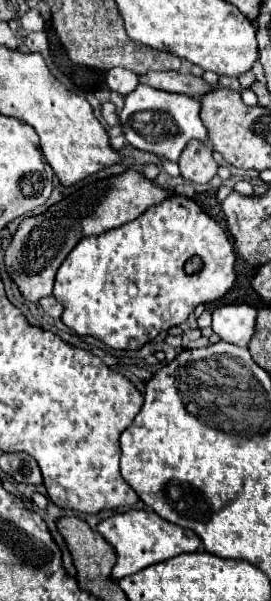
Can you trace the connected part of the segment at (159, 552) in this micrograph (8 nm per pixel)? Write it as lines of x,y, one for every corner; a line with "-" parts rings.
129,509
123,513
115,513
107,519
103,519
97,527
97,531
111,543
111,547
117,553
117,563
113,569
113,579
127,577
129,573
137,573
153,563
171,559
179,553
193,553
201,547
201,539
191,529
183,529
179,525
173,525
165,519
161,519
151,509

